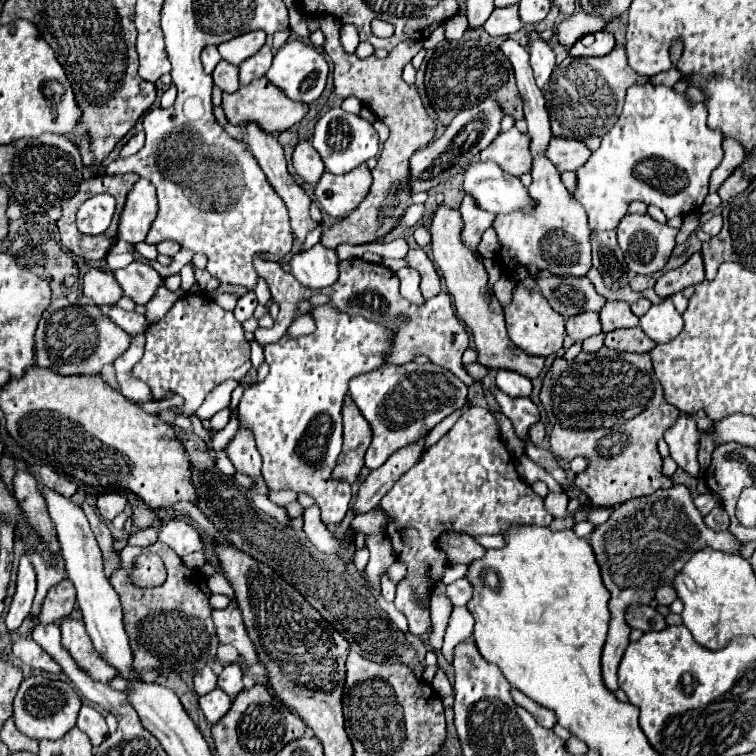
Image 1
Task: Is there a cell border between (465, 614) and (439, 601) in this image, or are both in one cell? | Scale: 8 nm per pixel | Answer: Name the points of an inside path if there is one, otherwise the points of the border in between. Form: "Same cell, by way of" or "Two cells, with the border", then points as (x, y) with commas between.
Two cells, with the border (441, 650), (443, 646), (445, 631), (448, 627), (448, 622), (453, 607)

